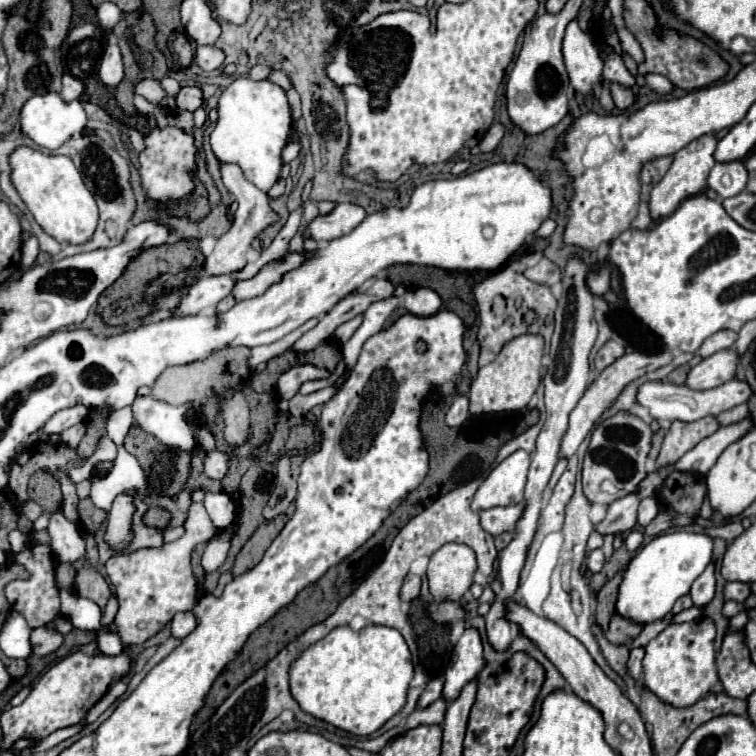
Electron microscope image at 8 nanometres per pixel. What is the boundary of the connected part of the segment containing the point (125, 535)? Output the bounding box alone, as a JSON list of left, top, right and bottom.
[106,494,134,548]

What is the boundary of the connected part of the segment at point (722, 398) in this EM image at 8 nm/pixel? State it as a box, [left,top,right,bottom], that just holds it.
[636,380,752,422]

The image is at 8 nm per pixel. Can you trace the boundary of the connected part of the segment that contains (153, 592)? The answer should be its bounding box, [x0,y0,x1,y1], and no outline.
[106,502,216,646]

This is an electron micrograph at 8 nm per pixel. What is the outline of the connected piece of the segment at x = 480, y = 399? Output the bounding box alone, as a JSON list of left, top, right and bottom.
[470,334,544,414]

